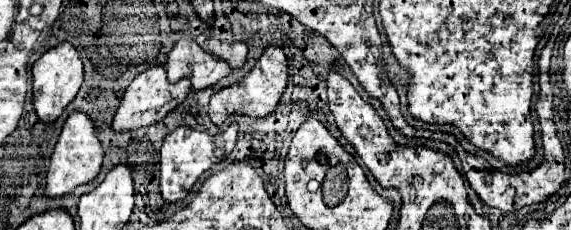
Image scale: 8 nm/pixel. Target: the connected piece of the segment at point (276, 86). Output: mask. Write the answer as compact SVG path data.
M267 46L261 58L255 62L255 66L249 70L249 74L243 76L243 80L227 88L221 88L211 96L209 118L215 126L221 126L225 118L233 112L241 112L247 116L267 116L275 110L285 86L287 86L287 58L279 46Z

